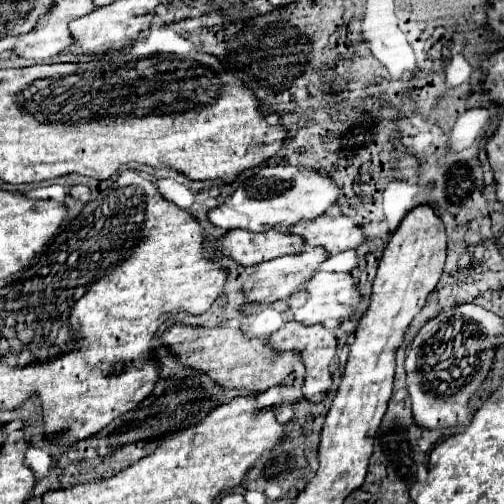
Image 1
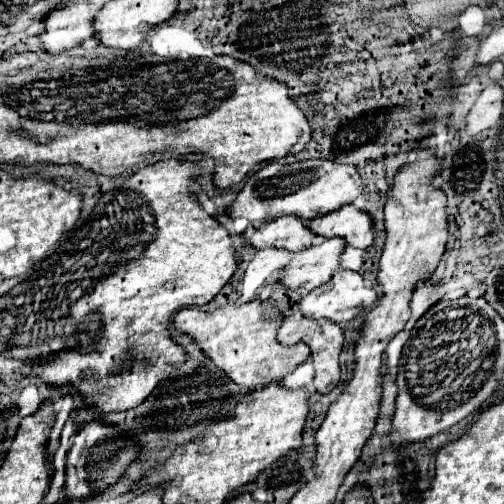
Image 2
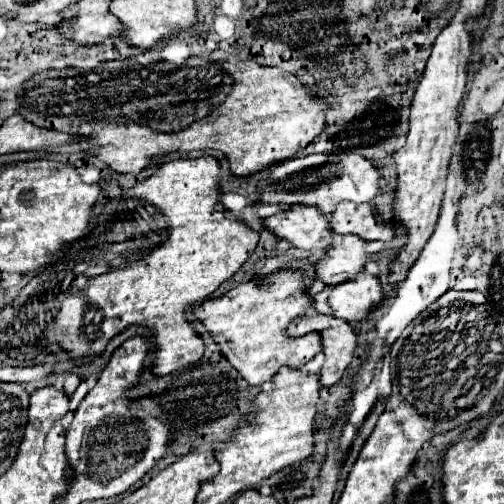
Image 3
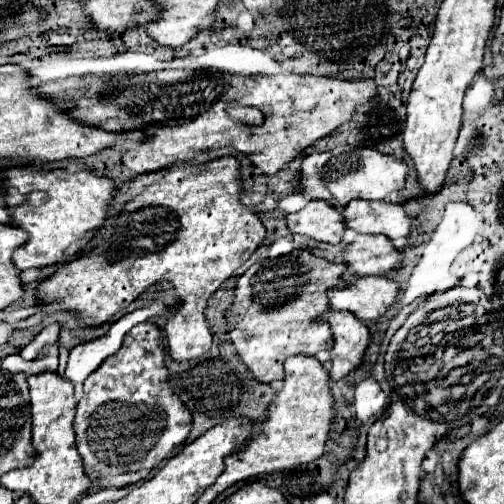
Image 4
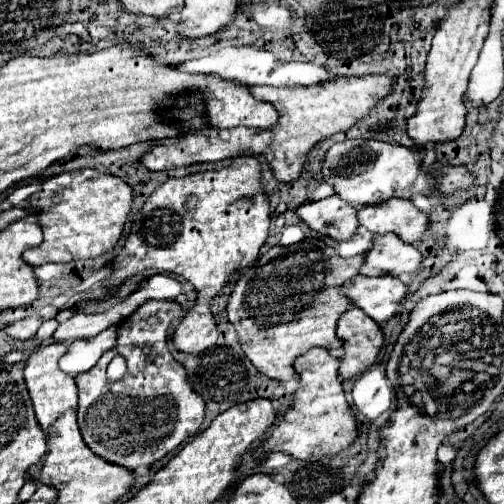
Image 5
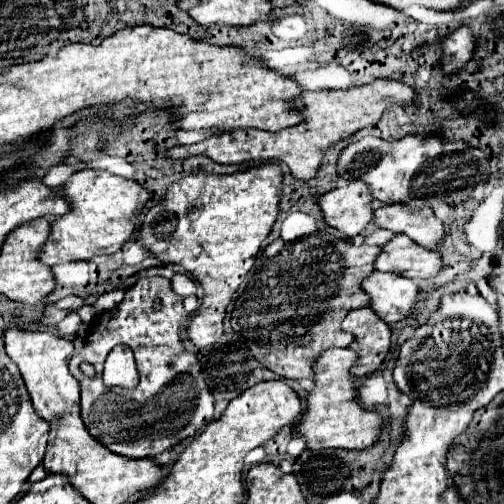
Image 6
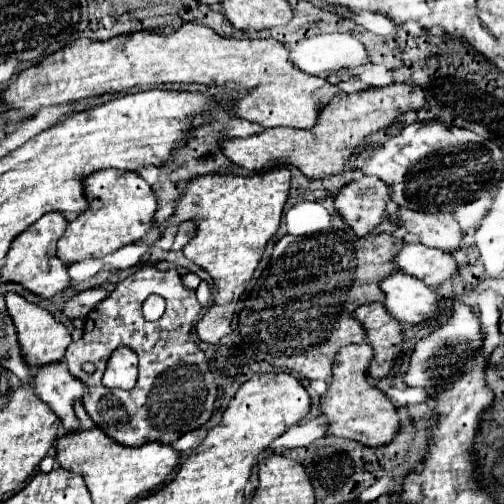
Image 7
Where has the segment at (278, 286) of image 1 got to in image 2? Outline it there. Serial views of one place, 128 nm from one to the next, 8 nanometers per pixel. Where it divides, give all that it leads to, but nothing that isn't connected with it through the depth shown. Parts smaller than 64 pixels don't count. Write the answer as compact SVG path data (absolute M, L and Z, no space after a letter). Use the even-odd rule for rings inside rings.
M336 236L304 252L298 252L292 262L284 268L280 280L288 288L302 288L304 292L310 292L332 278L332 274L340 268L340 256L344 250L344 240Z

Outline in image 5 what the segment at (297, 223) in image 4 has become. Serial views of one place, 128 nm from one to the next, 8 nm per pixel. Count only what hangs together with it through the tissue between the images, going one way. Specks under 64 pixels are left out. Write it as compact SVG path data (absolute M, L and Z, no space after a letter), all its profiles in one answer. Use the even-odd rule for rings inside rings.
M336 194L302 204L298 216L320 236L332 236L334 240L350 240L358 228L356 208Z

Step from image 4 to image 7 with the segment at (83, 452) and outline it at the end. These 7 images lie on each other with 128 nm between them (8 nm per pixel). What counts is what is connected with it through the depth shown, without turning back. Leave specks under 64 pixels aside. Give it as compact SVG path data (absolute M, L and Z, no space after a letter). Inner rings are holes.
M140 264L134 274L122 280L112 294L98 302L86 316L82 340L68 346L64 360L68 362L70 374L80 376L80 380L90 386L90 392L82 398L84 408L94 424L112 440L126 446L140 446L150 440L172 444L184 432L208 422L218 386L208 358L192 340L200 314L202 306L196 300L196 292L182 284L176 268L160 270L156 264ZM150 294L166 298L166 312L158 322L146 322L142 316L142 302ZM118 346L132 348L140 360L138 382L132 390L106 388L100 382L106 362ZM84 362L94 362L96 370L92 374L84 372Z

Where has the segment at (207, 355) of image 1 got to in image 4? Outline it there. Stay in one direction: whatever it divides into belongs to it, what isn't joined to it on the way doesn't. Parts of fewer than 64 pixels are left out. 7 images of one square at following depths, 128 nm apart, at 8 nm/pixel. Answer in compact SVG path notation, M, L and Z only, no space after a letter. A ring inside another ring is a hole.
M316 262L316 270L312 272L296 272L290 276L284 276L280 280L280 284L284 286L284 292L280 290L280 294L284 294L284 302L280 304L260 304L260 300L256 300L256 296L244 296L244 300L240 300L240 304L232 304L226 312L226 320L228 320L228 332L230 338L238 350L238 356L242 358L242 362L250 368L250 372L254 374L256 380L260 382L274 382L274 380L284 380L284 360L288 356L296 356L296 354L316 354L320 350L332 350L332 332L328 328L326 322L320 322L318 316L328 312L328 290L334 286L342 284L342 274L344 274L346 264L336 264L336 262Z

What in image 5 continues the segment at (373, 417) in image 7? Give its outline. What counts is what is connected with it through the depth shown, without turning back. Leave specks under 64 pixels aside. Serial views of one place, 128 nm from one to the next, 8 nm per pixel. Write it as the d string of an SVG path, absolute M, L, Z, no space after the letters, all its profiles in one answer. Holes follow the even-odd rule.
M310 348L308 352L304 352L302 356L296 358L294 368L300 374L300 388L294 392L294 402L292 402L290 410L278 422L278 426L268 434L268 438L264 440L264 446L258 450L258 454L262 450L288 452L298 460L310 460L310 458L318 458L318 456L324 456L324 454L338 454L338 452L350 448L350 444L358 438L358 420L356 420L352 408L348 406L348 402L344 398L342 380L340 380L340 374L338 374L340 358L334 358L330 354L330 350L326 350L326 348Z

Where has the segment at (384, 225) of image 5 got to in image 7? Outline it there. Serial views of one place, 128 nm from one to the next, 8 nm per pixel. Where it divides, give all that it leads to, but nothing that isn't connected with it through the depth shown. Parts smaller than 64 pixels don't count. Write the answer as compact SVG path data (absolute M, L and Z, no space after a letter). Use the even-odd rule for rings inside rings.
M402 208L398 216L390 216L390 220L406 226L408 232L416 234L424 246L440 248L440 250L456 250L462 240L462 230L456 218L450 212L416 212Z

